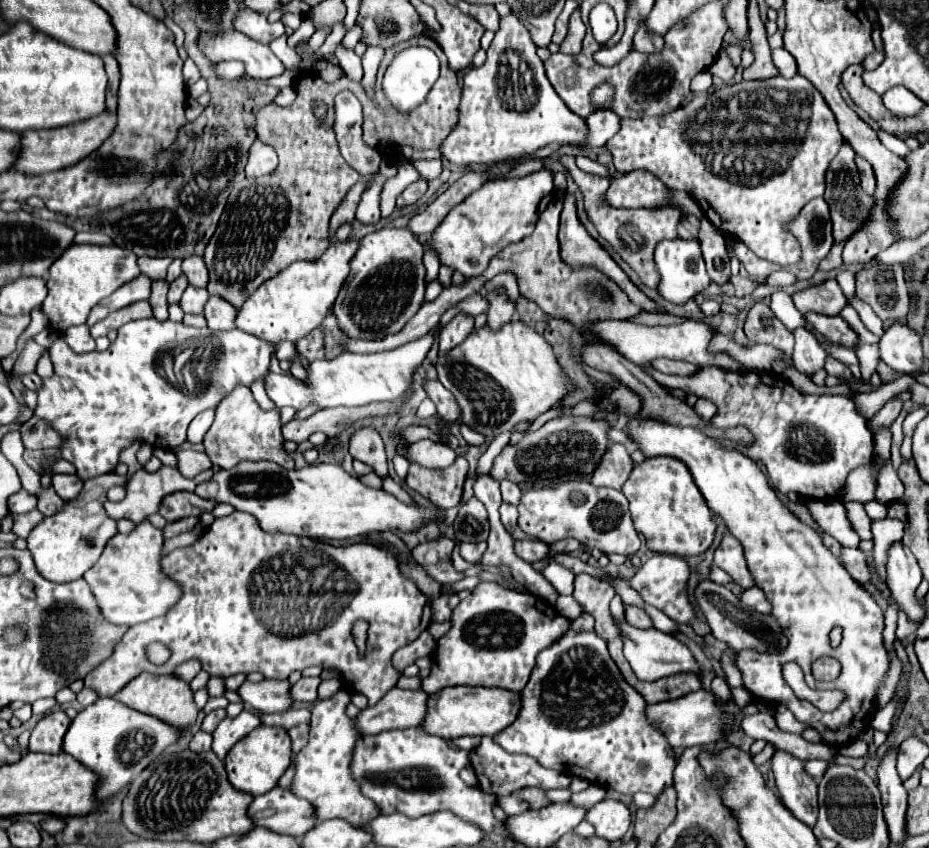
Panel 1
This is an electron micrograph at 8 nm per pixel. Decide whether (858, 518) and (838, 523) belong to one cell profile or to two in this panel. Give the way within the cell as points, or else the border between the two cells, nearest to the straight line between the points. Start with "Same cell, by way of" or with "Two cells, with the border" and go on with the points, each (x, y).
Two cells, with the border (843, 501), (843, 505), (846, 507), (849, 523), (852, 525), (854, 532), (858, 534), (861, 541)

